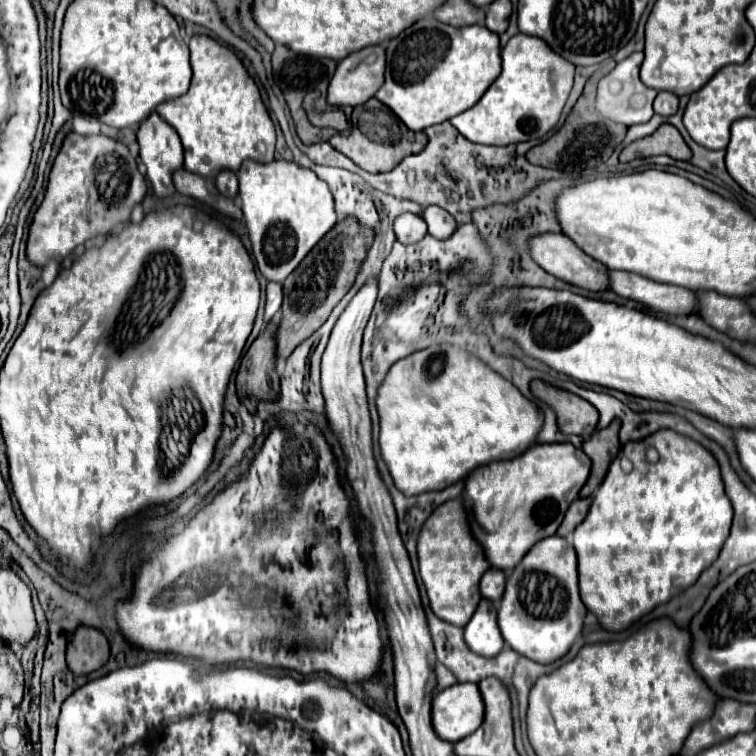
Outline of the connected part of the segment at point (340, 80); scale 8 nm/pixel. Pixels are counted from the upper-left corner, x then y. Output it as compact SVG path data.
M367 46L337 64L329 82L327 102L331 106L361 106L385 82L385 48Z

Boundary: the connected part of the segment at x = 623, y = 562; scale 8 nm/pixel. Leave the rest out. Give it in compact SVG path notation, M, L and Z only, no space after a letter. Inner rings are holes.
M659 430L643 440L627 442L623 456L633 462L633 470L629 474L609 472L605 476L585 522L573 532L581 600L607 630L627 628L633 620L649 614L655 606L669 602L675 594L691 586L717 558L733 520L733 506L725 494L715 456L689 436ZM651 446L659 452L657 462L647 462L645 458Z

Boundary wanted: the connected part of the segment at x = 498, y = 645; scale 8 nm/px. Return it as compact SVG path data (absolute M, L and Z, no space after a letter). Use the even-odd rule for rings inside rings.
M483 598L479 602L473 618L465 626L465 642L473 652L485 658L493 658L503 650L505 640L497 626L497 608L491 600Z

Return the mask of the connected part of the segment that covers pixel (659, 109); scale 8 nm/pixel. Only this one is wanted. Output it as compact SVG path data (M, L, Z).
M659 92L653 102L655 114L659 116L673 116L677 112L677 106L679 106L679 98L671 92Z

